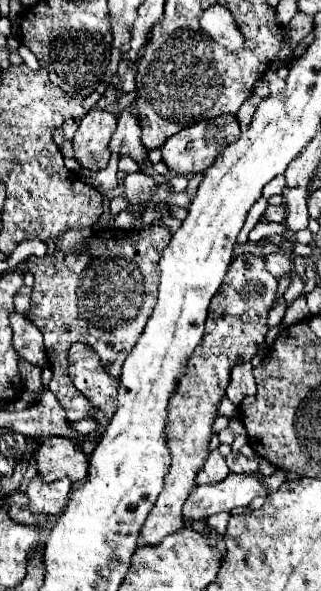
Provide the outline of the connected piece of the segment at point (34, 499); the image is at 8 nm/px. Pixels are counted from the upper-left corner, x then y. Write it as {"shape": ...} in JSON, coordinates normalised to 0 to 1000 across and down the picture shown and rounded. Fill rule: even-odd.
{"shape":[[[118,804],[87,817],[81,841],[87,858],[100,858],[100,868],[137,868],[137,871],[187,871],[212,851],[224,817],[212,810],[162,814],[162,817],[125,817]]]}

